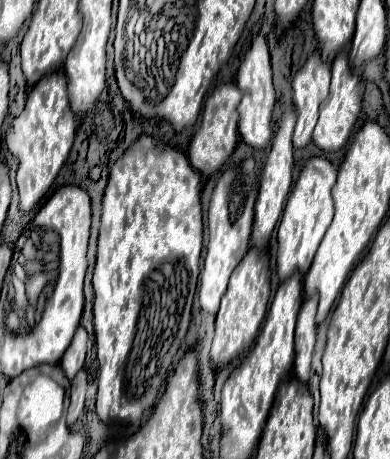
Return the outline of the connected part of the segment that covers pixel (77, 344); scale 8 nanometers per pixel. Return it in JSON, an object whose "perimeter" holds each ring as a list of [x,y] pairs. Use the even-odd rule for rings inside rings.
{"perimeter":[[[78,327],[70,347],[66,349],[66,353],[60,361],[60,367],[64,369],[68,379],[72,379],[84,367],[84,357],[86,357],[86,331],[84,331],[84,327]]]}

